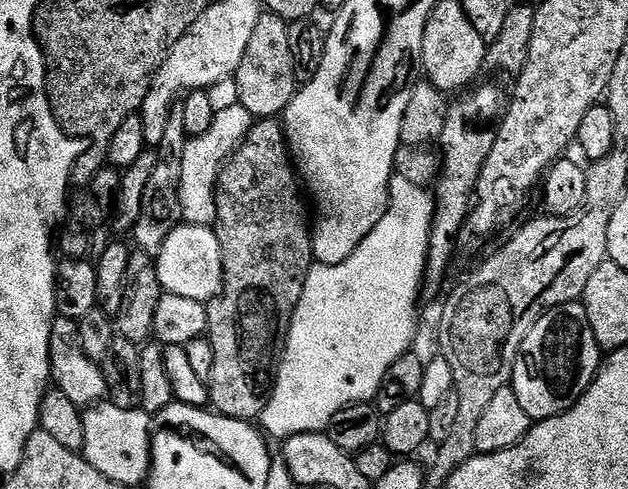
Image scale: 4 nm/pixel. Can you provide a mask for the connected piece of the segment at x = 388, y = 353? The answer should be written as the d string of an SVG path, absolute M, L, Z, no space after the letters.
M394 175L389 178L389 206L383 219L379 219L379 223L375 223L371 235L367 235L367 239L363 239L363 243L359 243L359 247L355 247L355 251L343 263L338 265L314 264L310 269L309 274L305 277L299 307L295 307L295 315L289 324L289 340L279 358L273 392L270 393L267 407L261 412L259 418L260 428L266 434L320 433L328 430L331 419L335 419L335 415L339 415L339 411L343 411L348 405L372 402L383 383L383 375L387 375L387 367L391 367L391 363L395 363L395 359L399 359L404 353L410 352L414 348L413 336L417 333L417 297L419 301L423 293L425 260L429 254L429 232L433 226L434 208L435 197L428 188L411 183L411 179L403 179Z

